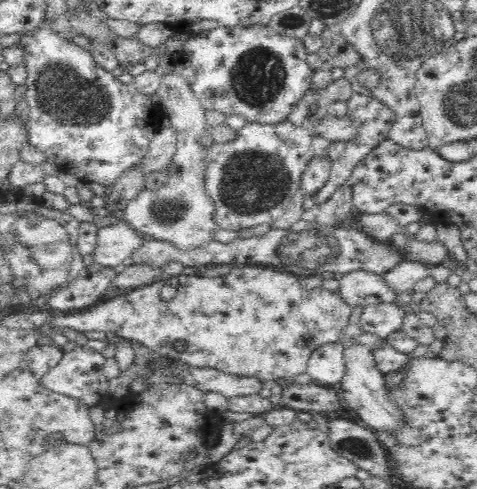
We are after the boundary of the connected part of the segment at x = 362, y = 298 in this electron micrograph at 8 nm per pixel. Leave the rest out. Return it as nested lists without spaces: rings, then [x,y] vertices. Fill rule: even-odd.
[[[362,270],[345,274],[339,281],[336,292],[340,301],[350,308],[367,307],[377,303],[392,303],[396,297],[382,283],[382,277]]]

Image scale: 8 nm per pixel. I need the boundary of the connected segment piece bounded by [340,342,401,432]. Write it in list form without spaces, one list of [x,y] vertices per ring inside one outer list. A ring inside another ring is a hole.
[[[352,342],[344,348],[344,374],[342,375],[340,386],[342,396],[349,410],[353,411],[358,420],[376,430],[389,430],[400,424],[400,413],[391,402],[387,401],[387,388],[383,384],[384,374],[378,369],[375,362],[374,348],[362,344],[362,342]]]

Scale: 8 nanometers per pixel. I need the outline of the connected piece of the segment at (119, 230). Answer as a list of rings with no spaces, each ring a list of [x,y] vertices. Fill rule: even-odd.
[[[125,222],[98,229],[96,250],[92,254],[94,263],[108,268],[124,266],[143,238]]]

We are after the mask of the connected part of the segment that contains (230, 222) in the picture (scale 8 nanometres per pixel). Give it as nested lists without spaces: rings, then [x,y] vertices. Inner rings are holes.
[[[278,121],[276,124],[258,124],[248,122],[237,132],[237,136],[234,140],[226,143],[213,143],[210,147],[205,148],[208,151],[208,158],[210,158],[210,164],[208,164],[208,170],[206,172],[206,186],[208,187],[208,193],[212,195],[212,199],[217,207],[217,222],[222,229],[230,229],[233,231],[244,230],[244,228],[252,228],[252,226],[258,226],[258,224],[272,224],[274,223],[291,204],[293,196],[298,192],[301,183],[302,175],[306,170],[308,164],[315,157],[312,148],[313,131],[309,127],[298,127],[291,122]]]

